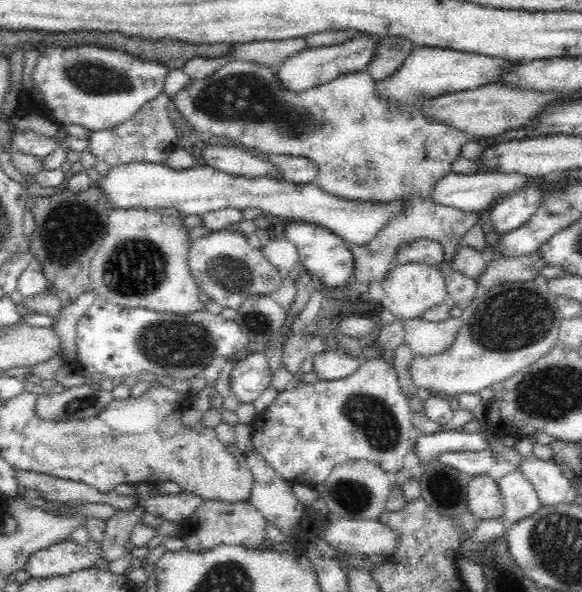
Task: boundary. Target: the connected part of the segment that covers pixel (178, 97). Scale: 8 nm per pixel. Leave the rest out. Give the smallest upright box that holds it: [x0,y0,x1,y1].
[170,60,479,288]

